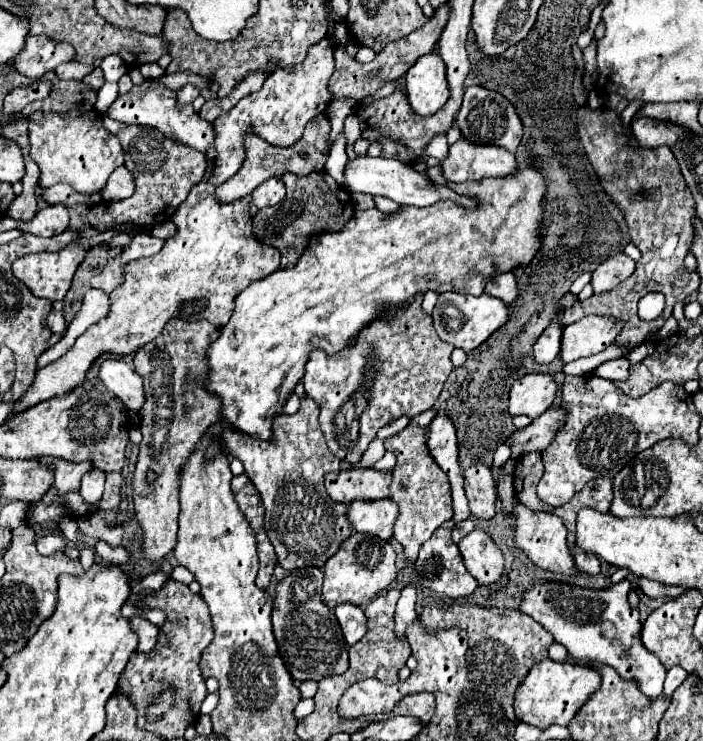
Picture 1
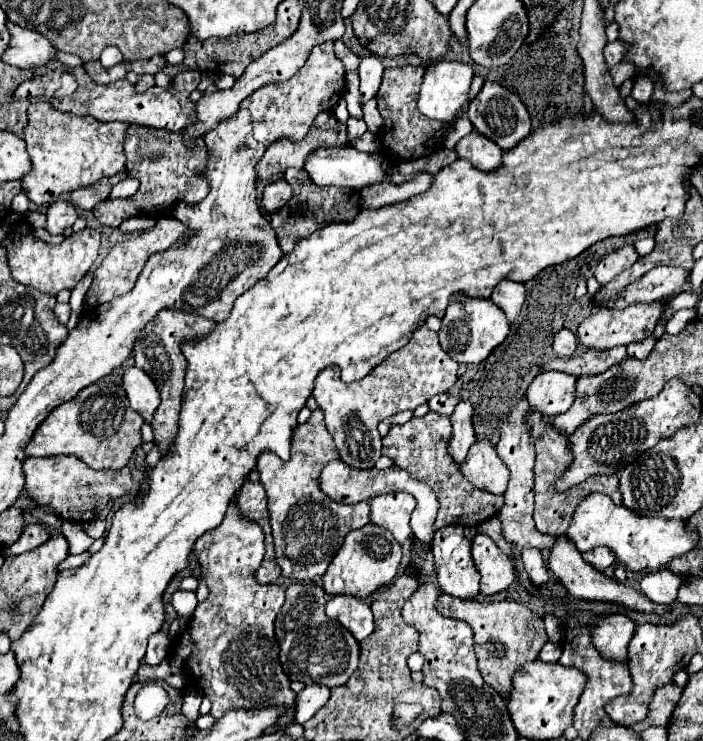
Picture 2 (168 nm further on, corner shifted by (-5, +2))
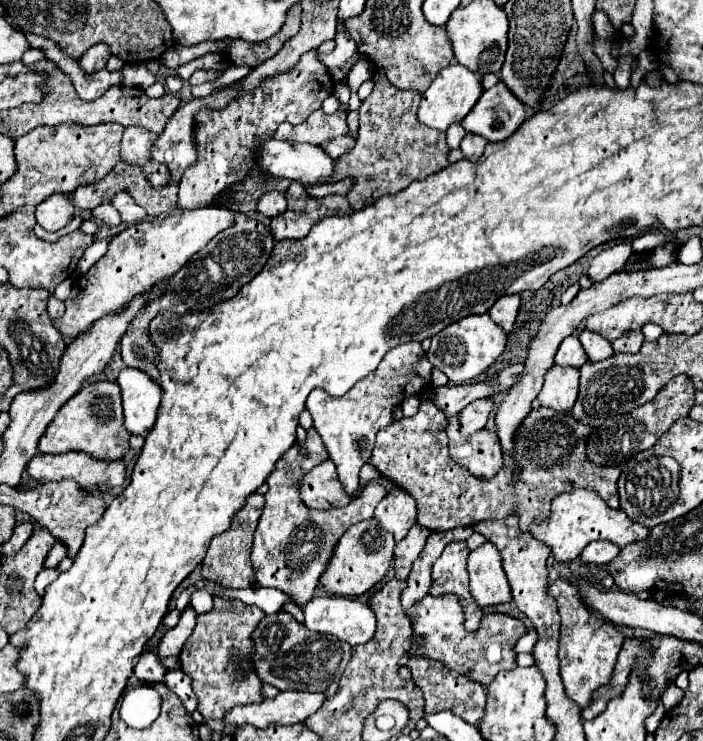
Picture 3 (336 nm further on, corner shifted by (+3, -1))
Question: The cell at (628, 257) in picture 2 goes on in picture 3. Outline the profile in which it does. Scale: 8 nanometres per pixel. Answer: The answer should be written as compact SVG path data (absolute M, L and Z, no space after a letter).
M616 244L612 248L602 250L590 264L588 268L588 276L592 278L592 282L602 282L606 280L610 274L620 272L628 260L628 256L632 254L632 246L630 244Z

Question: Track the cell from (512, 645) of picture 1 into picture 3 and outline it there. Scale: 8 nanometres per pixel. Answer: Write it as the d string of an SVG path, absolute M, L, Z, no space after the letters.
M454 594L442 596L424 596L418 600L408 618L412 622L412 638L422 638L422 654L414 654L414 642L408 650L412 656L426 656L430 660L440 660L446 668L456 670L458 674L470 676L470 680L486 686L494 676L502 670L512 670L516 664L514 642L526 634L526 628L520 620L506 614L486 614L482 618L482 626L476 632L466 632L462 628L462 608Z

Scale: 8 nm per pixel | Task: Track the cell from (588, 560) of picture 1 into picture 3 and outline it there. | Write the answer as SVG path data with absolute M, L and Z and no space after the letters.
M598 540L594 544L588 544L582 552L582 560L586 564L594 564L594 566L602 566L602 564L608 564L612 558L618 556L618 546L612 544L612 542L606 542L606 540Z

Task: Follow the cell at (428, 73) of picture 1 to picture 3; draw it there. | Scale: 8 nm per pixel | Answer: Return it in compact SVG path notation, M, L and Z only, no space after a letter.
M450 64L438 72L430 88L422 94L422 102L418 108L418 120L436 130L448 130L450 124L462 122L464 116L472 110L472 106L482 96L482 80L478 74L466 70L462 64Z

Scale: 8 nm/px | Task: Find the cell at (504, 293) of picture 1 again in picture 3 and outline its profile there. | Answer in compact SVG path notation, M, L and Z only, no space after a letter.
M502 296L500 300L496 300L496 304L490 308L488 314L504 332L510 332L516 322L518 308L520 308L520 296Z

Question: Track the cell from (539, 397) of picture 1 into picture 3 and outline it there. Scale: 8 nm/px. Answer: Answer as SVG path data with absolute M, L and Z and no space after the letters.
M554 366L546 374L538 400L542 406L554 410L570 410L578 398L580 370L570 366Z

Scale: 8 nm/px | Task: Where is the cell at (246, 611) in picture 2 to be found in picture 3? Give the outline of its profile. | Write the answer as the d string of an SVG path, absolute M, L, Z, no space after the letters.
M214 598L212 612L198 614L194 634L182 648L180 664L182 670L192 678L192 688L198 696L198 712L204 718L224 718L224 714L238 704L254 704L262 700L262 682L258 676L254 676L250 664L250 634L262 618L264 612L260 608L236 600L228 602L222 598Z

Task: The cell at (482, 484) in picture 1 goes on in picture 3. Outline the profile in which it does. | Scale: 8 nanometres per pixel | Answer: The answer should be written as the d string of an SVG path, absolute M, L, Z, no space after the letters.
M452 416L446 424L448 434L448 448L450 456L468 468L478 478L492 478L498 468L502 468L502 448L496 432L490 430L478 430L476 434L464 438L460 434L460 420L458 416Z

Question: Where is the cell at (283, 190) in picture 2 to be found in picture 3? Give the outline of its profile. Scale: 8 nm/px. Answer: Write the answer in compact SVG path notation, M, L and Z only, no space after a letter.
M268 192L268 194L264 194L260 198L260 202L258 202L258 210L264 216L268 216L268 218L274 218L274 216L282 214L286 210L286 198L284 198L284 194L280 194L280 192Z

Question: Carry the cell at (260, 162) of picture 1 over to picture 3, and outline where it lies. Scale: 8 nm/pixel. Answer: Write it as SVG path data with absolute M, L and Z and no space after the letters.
M342 104L334 114L324 114L322 110L312 112L304 124L280 124L274 138L286 142L308 142L308 144L322 144L332 140L334 136L342 136L348 132L346 124L348 108Z

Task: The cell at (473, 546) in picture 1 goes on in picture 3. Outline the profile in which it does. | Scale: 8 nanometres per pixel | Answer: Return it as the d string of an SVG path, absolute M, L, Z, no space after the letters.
M486 542L470 552L468 572L470 572L470 594L474 596L480 608L512 600L510 586L500 562L500 552L494 548L494 544Z

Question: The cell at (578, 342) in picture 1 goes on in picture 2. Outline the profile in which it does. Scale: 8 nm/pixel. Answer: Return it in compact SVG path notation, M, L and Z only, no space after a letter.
M634 303L628 305L626 309L598 309L578 325L576 335L584 349L602 351L602 349L612 349L616 345L630 345L634 341L642 341L648 335L652 335L654 325L660 319L662 311L664 311L662 303Z

